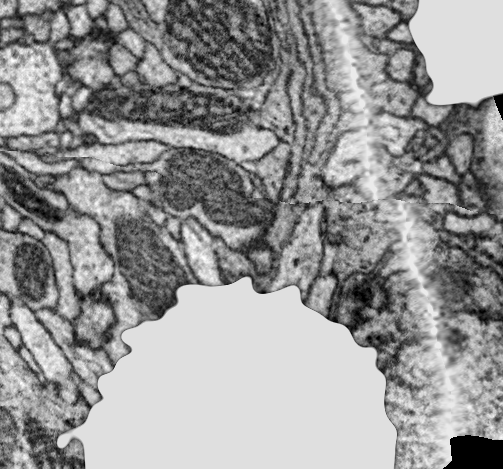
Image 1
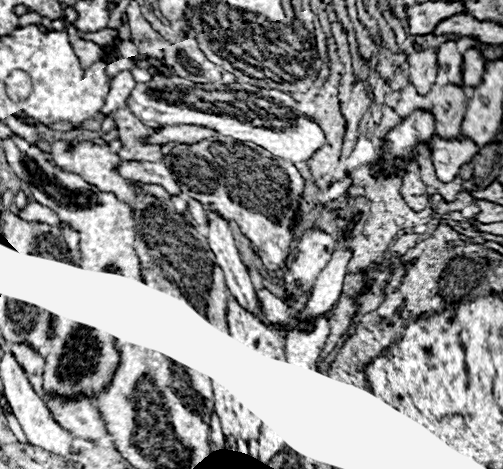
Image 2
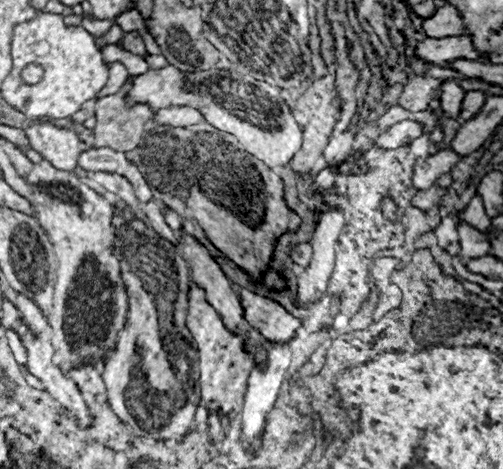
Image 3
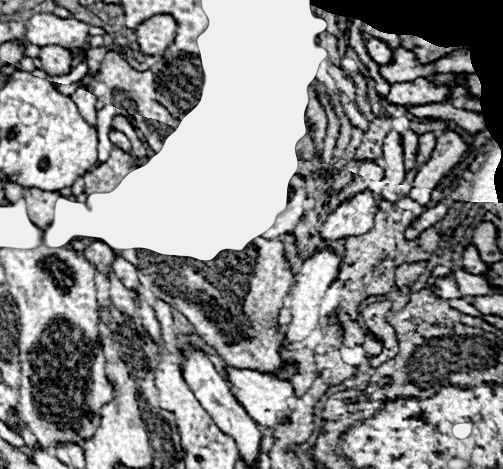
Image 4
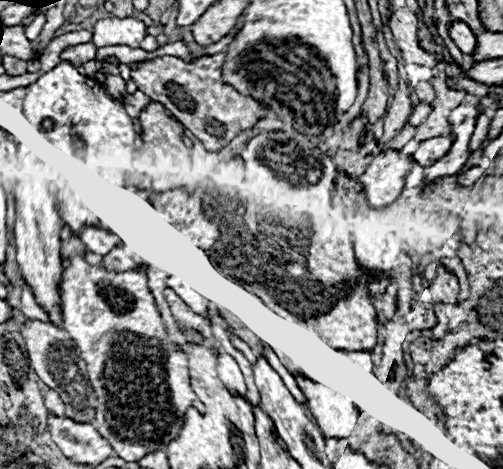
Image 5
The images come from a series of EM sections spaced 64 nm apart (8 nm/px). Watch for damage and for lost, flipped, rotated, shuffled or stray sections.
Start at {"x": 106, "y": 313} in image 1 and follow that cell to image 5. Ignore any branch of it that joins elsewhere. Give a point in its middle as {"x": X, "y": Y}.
{"x": 142, "y": 386}

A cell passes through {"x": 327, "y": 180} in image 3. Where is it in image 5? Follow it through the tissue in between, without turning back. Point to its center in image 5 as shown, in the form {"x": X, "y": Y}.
{"x": 383, "y": 180}

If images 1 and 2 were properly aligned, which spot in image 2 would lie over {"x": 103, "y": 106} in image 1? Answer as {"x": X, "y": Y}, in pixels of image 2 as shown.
{"x": 139, "y": 92}

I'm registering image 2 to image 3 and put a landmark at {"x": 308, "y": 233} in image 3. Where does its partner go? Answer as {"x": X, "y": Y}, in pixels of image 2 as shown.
{"x": 332, "y": 227}

